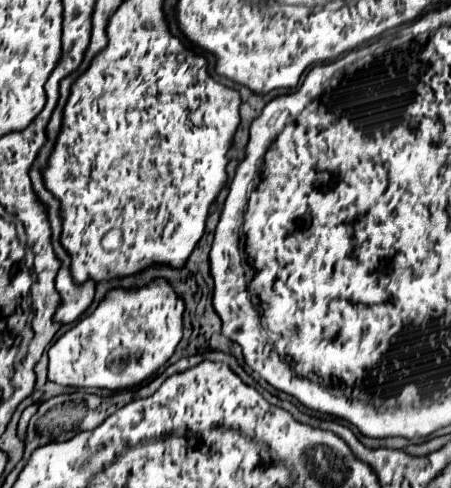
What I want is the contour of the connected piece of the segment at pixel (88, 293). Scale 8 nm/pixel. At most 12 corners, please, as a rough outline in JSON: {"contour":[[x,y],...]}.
{"contour":[[70,256],[60,260],[54,286],[60,306],[54,320],[70,324],[92,304],[94,284],[72,282]]}

